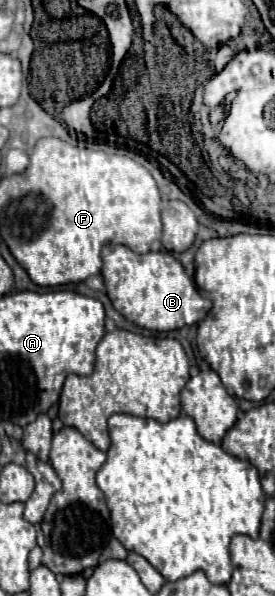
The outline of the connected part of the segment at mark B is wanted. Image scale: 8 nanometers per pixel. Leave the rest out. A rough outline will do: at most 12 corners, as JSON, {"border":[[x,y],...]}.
{"border":[[101,251],[107,295],[131,323],[175,331],[205,319],[167,251]]}

